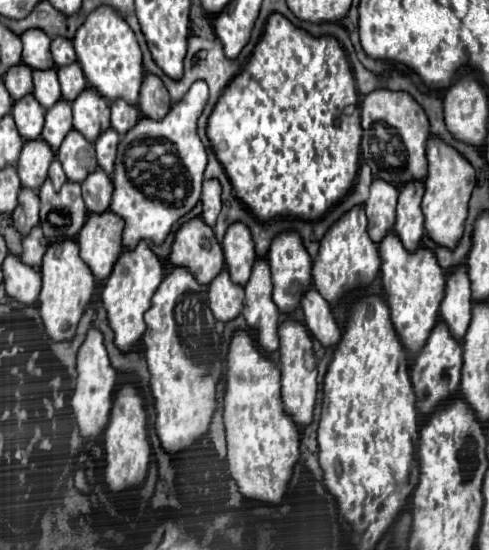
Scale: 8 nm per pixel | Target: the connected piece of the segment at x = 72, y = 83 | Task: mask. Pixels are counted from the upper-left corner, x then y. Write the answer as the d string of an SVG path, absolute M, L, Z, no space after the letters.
M69 64L63 68L57 68L63 100L73 102L83 90L87 90L87 80L83 76L83 70L79 64Z

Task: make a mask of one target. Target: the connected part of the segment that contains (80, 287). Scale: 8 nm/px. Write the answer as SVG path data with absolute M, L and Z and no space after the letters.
M63 240L53 242L41 264L41 276L43 276L43 290L39 296L39 312L47 330L47 336L55 342L71 340L75 336L77 324L93 296L95 290L95 278L89 270L89 266L79 256L79 246L75 240Z

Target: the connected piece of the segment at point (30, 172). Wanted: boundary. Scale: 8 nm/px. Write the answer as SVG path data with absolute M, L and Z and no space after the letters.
M41 138L27 140L21 150L21 158L17 162L17 174L21 178L21 186L37 192L39 186L43 186L43 182L47 180L47 170L53 158L55 154L47 142L43 142Z

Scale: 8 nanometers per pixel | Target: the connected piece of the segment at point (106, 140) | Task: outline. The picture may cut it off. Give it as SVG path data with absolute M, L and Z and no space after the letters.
M105 130L105 132L97 138L97 142L95 142L99 168L105 170L109 178L111 178L111 174L113 174L113 166L115 166L117 144L119 144L119 134L117 134L115 130Z

